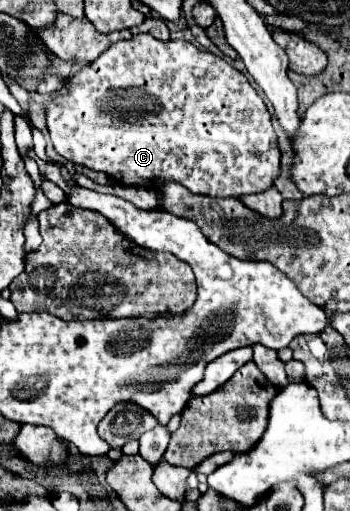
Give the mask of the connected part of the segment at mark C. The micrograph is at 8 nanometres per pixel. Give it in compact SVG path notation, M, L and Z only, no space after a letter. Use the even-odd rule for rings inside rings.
M133 35L129 41L119 41L117 45L111 45L105 53L101 53L101 57L97 57L93 63L89 63L87 67L83 67L81 71L77 71L69 79L47 73L39 81L37 93L41 93L41 95L55 95L57 93L57 97L53 101L47 101L43 105L45 123L47 123L47 129L49 129L55 151L61 157L65 157L67 161L75 163L75 165L83 165L83 167L89 167L93 171L107 173L117 183L139 185L139 187L147 187L147 189L157 191L165 181L177 181L195 195L241 197L241 195L247 195L247 193L259 193L259 191L269 189L273 185L275 177L279 175L279 157L281 157L281 153L277 149L277 135L273 131L271 115L269 115L263 99L249 85L249 81L245 79L245 75L241 71L237 71L233 65L229 65L221 57L217 57L217 55L205 51L205 49L195 47L189 41L181 41L181 39L177 39L177 41L159 41L153 35Z

